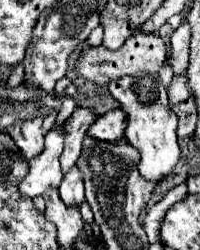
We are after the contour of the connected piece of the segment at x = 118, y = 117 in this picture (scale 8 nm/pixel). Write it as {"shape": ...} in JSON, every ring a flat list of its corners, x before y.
{"shape":[[112,109,96,119,96,123,88,129,88,135,98,141,118,143,126,131,126,115,122,109]]}

